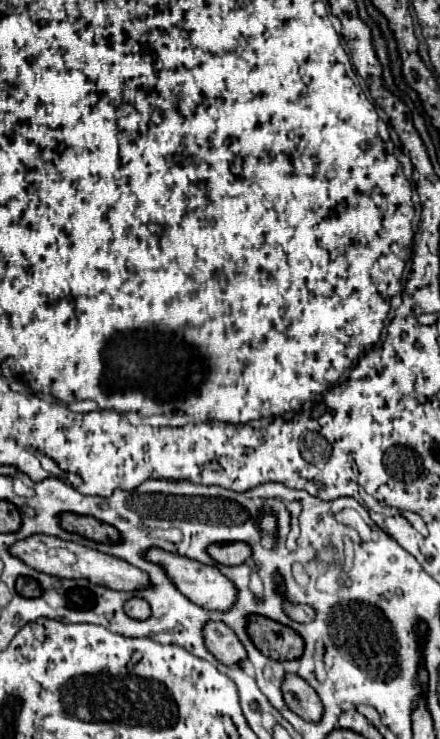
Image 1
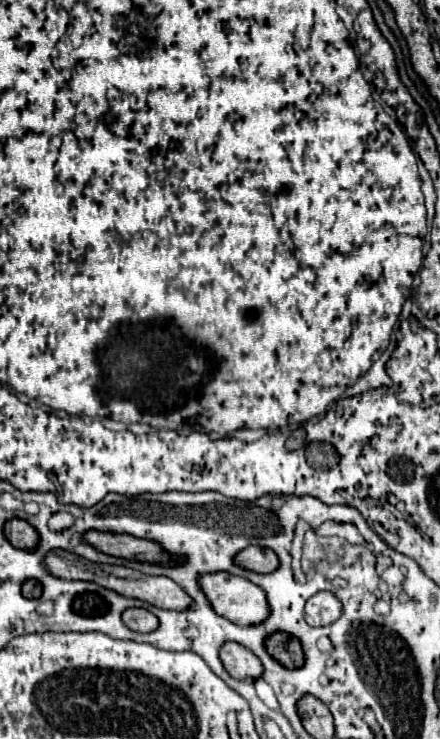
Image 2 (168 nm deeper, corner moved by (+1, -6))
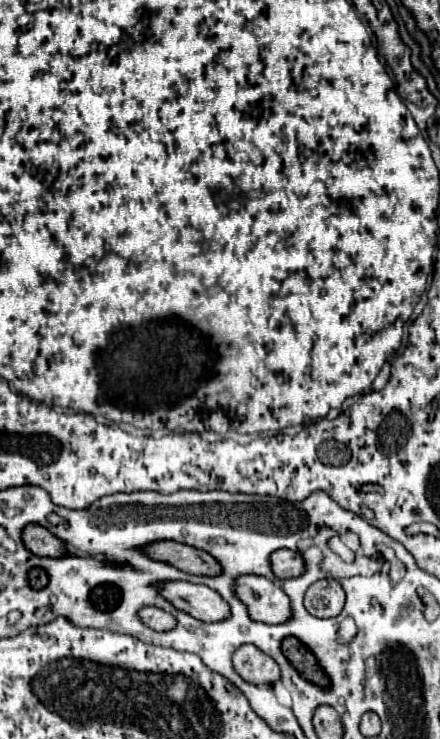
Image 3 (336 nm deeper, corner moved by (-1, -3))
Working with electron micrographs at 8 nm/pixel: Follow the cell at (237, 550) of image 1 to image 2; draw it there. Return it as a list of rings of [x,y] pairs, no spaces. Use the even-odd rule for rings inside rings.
[[[250,545],[234,557],[234,563],[238,567],[244,567],[244,569],[250,569],[256,573],[272,573],[278,565],[278,557],[272,553],[272,549]]]

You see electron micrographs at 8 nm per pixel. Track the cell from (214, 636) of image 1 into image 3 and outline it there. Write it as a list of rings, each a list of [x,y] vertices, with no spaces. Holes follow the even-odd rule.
[[[252,644],[240,646],[234,652],[232,660],[234,660],[236,672],[250,684],[262,686],[262,684],[274,684],[276,680],[280,680],[278,664]]]

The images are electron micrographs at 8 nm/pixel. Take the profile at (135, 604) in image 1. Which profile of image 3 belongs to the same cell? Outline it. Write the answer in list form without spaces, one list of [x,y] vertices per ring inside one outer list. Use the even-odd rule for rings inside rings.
[[[148,606],[140,610],[140,618],[142,622],[146,622],[146,626],[150,626],[152,630],[172,630],[176,626],[176,618],[170,612],[164,612],[160,608]]]

